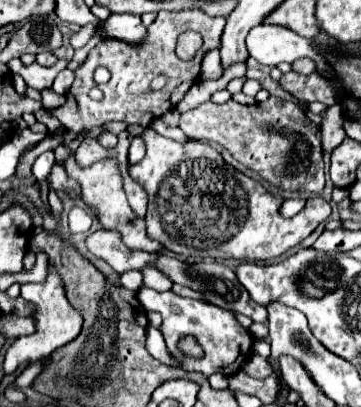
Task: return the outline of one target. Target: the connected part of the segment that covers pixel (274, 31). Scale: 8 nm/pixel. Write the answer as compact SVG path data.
M267 23L257 25L257 27L253 27L253 29L249 31L249 35L247 35L247 39L245 39L245 45L247 45L249 55L251 55L255 61L259 61L261 65L275 67L277 63L287 62L292 64L297 59L308 57L317 63L317 69L319 69L318 73L321 73L323 77L331 77L331 79L337 78L333 69L326 64L321 56L315 53L311 41L297 35L288 28Z

